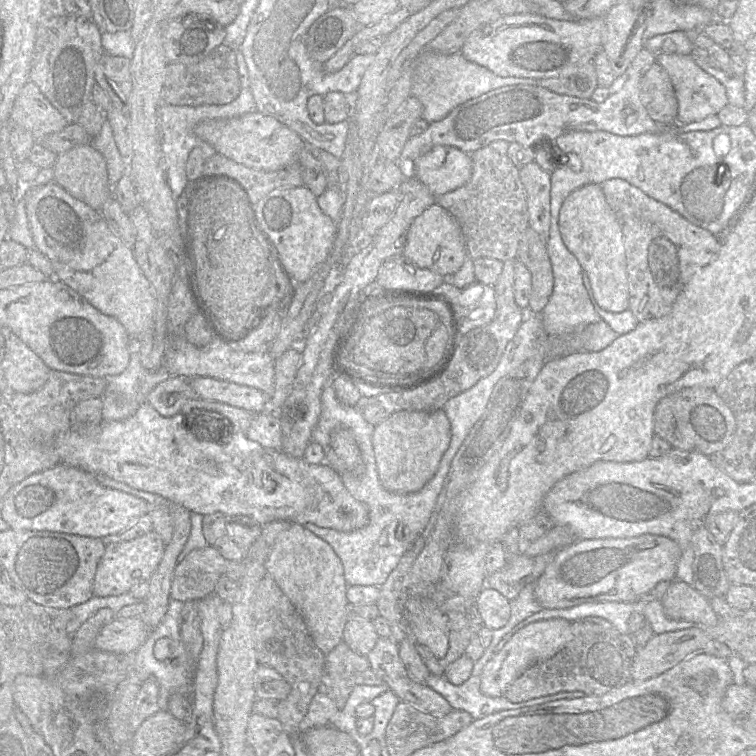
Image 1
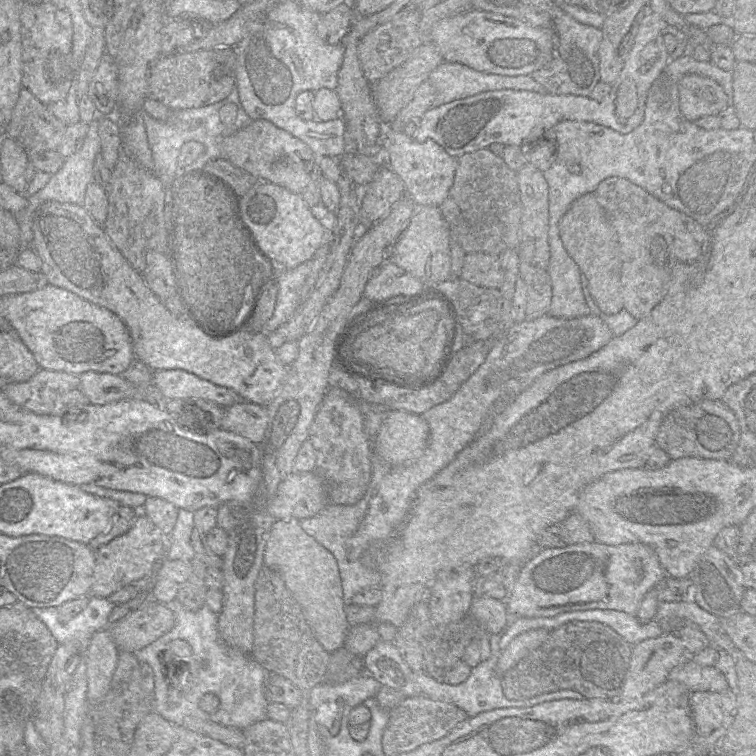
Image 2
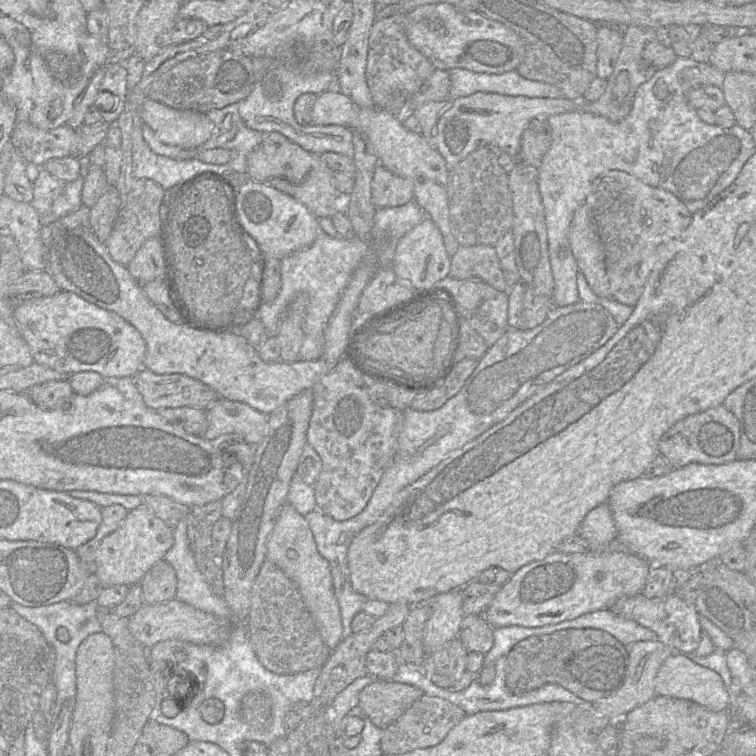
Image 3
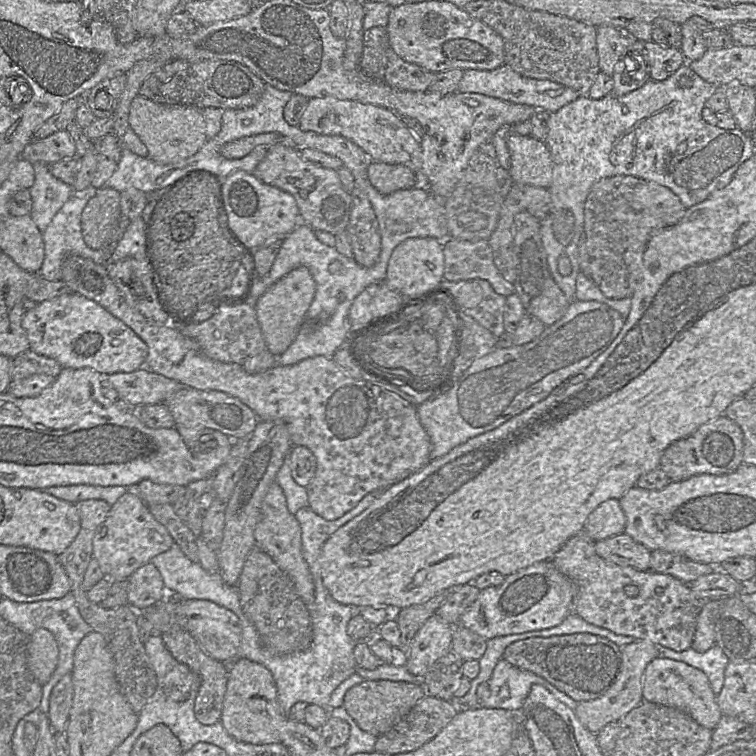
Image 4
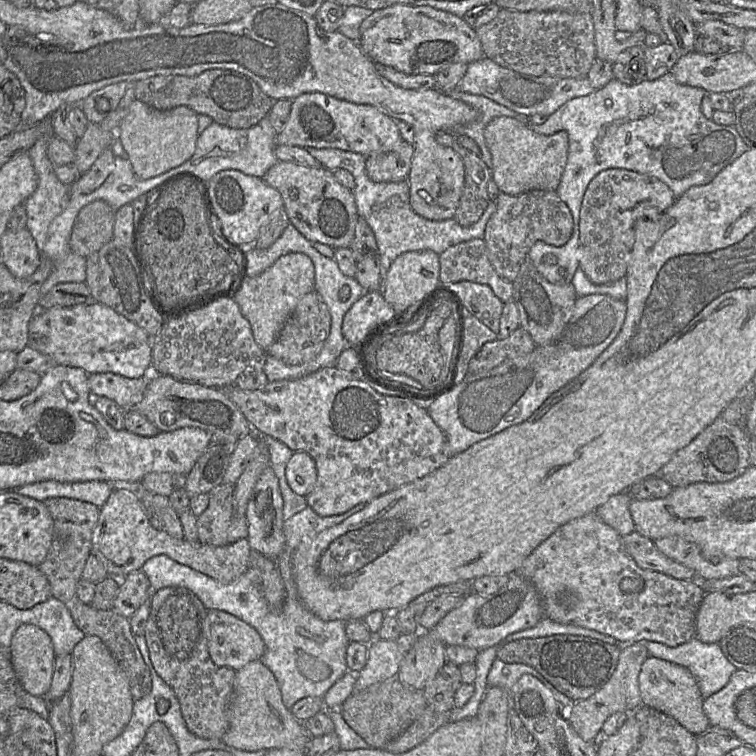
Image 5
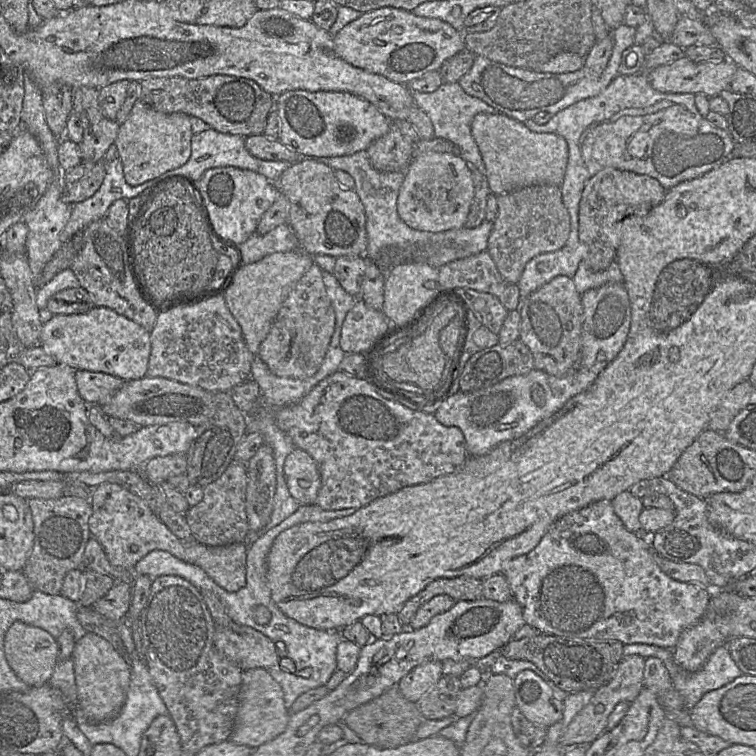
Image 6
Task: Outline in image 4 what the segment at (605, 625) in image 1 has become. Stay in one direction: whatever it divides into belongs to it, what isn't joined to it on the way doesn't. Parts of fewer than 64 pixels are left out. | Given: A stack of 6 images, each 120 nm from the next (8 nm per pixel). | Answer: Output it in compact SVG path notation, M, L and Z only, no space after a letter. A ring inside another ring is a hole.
M589 633L516 641L505 649L502 658L519 669L544 678L578 703L604 695L616 681L622 665L621 647Z

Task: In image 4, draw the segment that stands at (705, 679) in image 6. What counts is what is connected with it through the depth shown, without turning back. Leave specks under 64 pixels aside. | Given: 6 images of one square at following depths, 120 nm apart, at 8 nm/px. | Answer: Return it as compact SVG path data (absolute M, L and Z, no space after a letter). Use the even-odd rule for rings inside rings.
M714 645L705 652L698 652L693 647L678 652L666 647L659 647L659 657L684 662L705 673L710 686L717 696L725 682L725 670L730 660L718 646Z

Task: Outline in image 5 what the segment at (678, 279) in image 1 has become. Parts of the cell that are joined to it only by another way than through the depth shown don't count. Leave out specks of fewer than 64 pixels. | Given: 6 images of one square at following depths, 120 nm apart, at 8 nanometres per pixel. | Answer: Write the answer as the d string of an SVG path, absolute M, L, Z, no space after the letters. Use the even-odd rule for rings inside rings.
M622 168L598 173L588 184L580 209L577 258L589 280L608 284L625 277L635 241L634 224L650 211L663 213L675 200L670 188L654 176Z

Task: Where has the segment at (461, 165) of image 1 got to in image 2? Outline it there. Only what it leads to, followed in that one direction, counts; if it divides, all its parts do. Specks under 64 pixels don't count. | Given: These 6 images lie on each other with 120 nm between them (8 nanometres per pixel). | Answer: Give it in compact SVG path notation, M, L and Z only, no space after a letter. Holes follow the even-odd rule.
M385 126L381 132L382 163L389 166L403 181L407 195L418 207L439 207L454 183L458 158L449 155L433 140L418 142L404 132L397 132Z

